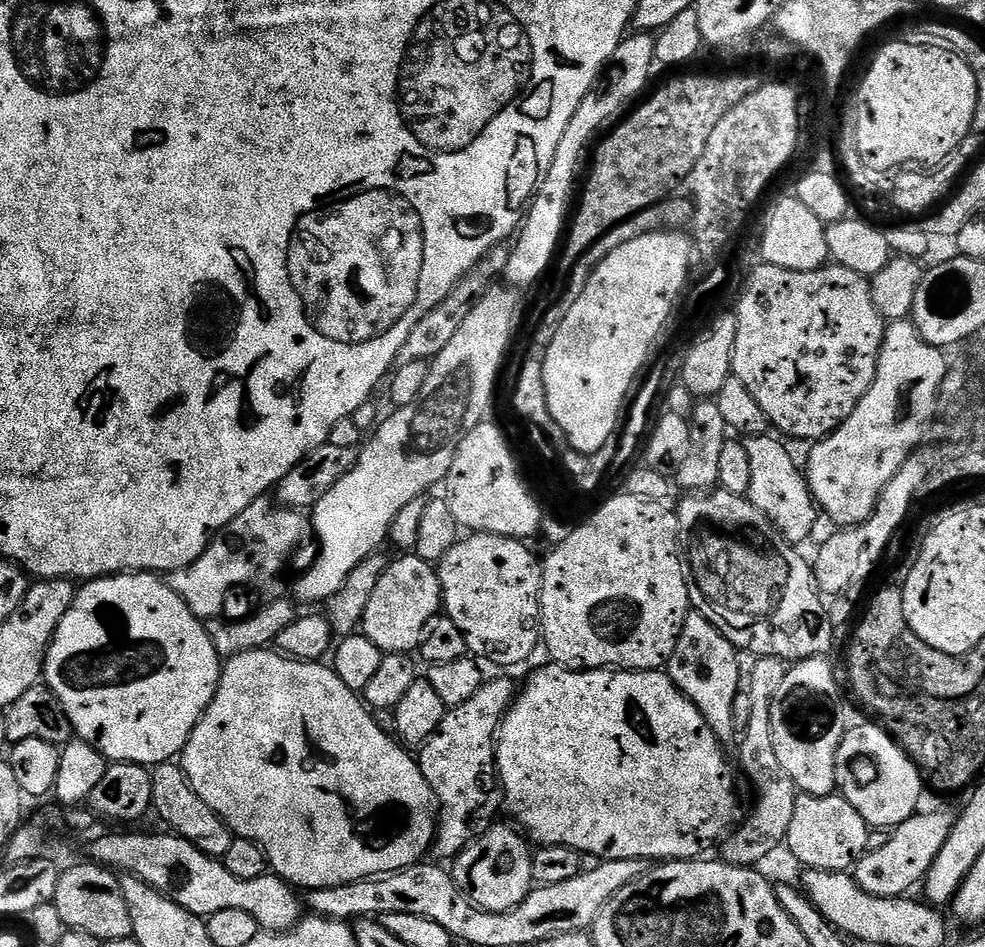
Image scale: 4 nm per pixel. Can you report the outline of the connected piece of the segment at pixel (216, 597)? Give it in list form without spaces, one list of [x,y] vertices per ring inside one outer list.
[[[268,498],[255,500],[253,504],[246,506],[246,510],[242,510],[242,514],[238,514],[238,518],[234,518],[222,531],[217,532],[193,564],[167,573],[166,582],[201,621],[223,617],[224,607],[235,596],[240,599],[245,613],[255,612],[262,603],[260,595],[267,588],[275,586],[276,579],[287,570],[288,559],[296,551],[297,569],[309,568],[316,559],[317,549],[312,545],[314,533],[311,519],[301,509],[273,504]]]

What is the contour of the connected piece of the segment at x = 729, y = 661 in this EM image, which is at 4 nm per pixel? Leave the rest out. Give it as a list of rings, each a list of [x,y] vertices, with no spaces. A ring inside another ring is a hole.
[[[689,611],[682,626],[682,634],[674,646],[674,654],[668,659],[666,671],[678,686],[678,690],[706,718],[710,730],[720,739],[721,744],[731,745],[738,733],[734,726],[732,711],[734,698],[742,690],[742,672],[740,676],[741,653],[701,612]]]

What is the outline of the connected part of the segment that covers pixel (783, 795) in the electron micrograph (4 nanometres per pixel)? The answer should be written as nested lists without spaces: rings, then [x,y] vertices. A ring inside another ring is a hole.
[[[762,656],[755,663],[752,673],[749,676],[747,673],[746,676],[746,691],[750,698],[750,722],[738,740],[738,768],[743,775],[744,772],[748,775],[749,782],[756,787],[756,805],[748,817],[743,817],[744,825],[742,820],[739,827],[723,841],[723,859],[737,866],[759,865],[759,860],[766,859],[779,844],[781,847],[787,841],[798,795],[796,783],[790,778],[790,774],[786,774],[786,770],[782,770],[782,762],[778,762],[778,754],[774,754],[772,703],[774,694],[778,694],[778,686],[782,686],[782,678],[786,678],[789,665],[778,656]]]

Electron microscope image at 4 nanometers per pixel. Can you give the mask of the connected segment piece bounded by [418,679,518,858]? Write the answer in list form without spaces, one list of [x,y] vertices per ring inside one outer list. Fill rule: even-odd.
[[[489,679],[478,690],[478,694],[470,698],[470,702],[462,702],[462,706],[447,709],[438,730],[434,730],[432,737],[419,749],[420,769],[426,782],[430,782],[438,801],[438,827],[434,852],[440,856],[459,856],[480,833],[492,827],[499,817],[496,815],[500,812],[500,804],[502,808],[502,785],[496,770],[496,737],[517,691],[518,684],[512,680]]]

